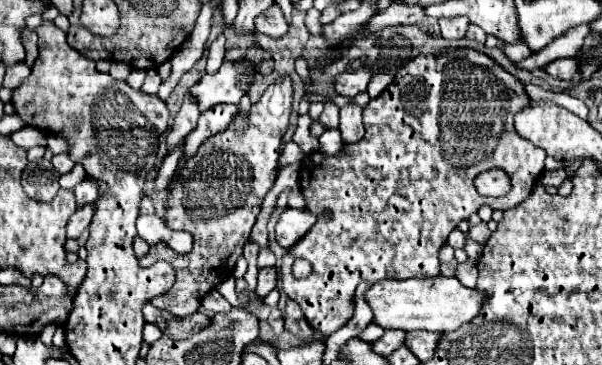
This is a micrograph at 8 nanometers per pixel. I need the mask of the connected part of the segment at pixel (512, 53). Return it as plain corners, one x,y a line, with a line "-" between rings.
501,43
501,49
511,61
521,61
529,55
529,51
527,51
527,47
523,47
523,43

